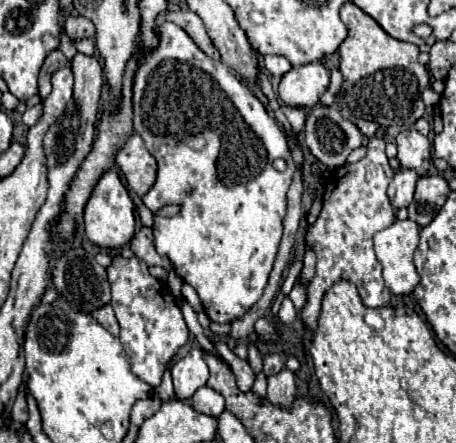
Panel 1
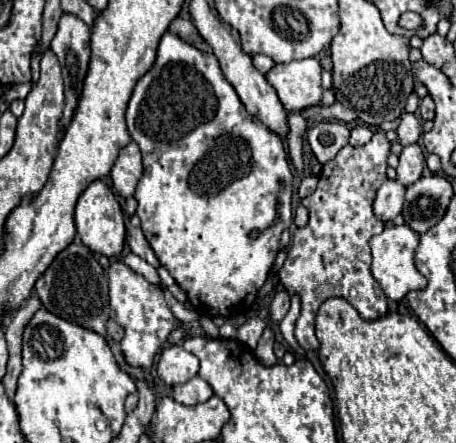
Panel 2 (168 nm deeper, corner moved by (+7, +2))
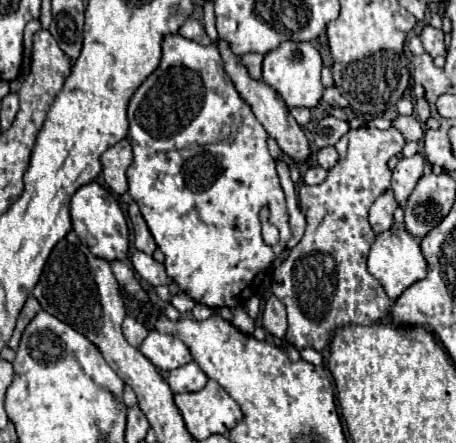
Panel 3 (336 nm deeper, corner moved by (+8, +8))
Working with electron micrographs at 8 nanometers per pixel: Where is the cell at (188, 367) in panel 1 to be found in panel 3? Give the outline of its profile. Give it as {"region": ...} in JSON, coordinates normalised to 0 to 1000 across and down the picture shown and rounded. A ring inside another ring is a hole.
{"region":[[[329,745],[316,777],[307,781],[307,795],[355,840],[386,835],[390,826],[404,826],[421,813],[412,781],[395,763],[377,763],[342,745]]]}

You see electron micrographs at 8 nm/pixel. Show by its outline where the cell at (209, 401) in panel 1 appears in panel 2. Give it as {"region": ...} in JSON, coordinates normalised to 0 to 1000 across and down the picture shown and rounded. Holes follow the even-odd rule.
{"region":[[[428,849],[428,853],[419,853],[414,862],[379,876],[379,898],[384,898],[393,912],[406,912],[406,916],[445,912],[445,907],[454,907],[463,894],[467,894],[467,876],[463,876],[441,849]]]}

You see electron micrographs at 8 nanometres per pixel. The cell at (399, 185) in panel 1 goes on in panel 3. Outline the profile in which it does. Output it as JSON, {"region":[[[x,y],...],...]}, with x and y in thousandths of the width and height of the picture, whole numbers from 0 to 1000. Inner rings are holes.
{"region":[[[860,429],[842,433],[811,470],[811,510],[820,519],[820,528],[838,528],[846,519],[855,519],[864,510],[864,474],[873,470],[868,447],[860,442]]]}

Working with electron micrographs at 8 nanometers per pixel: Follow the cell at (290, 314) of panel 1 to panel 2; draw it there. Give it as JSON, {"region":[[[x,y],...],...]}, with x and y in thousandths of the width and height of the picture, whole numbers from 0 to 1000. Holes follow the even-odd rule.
{"region":[[[586,736],[564,772],[564,786],[559,786],[559,804],[564,813],[577,822],[577,826],[603,826],[612,822],[607,804],[599,799],[599,772],[603,772],[603,749],[594,736]]]}

